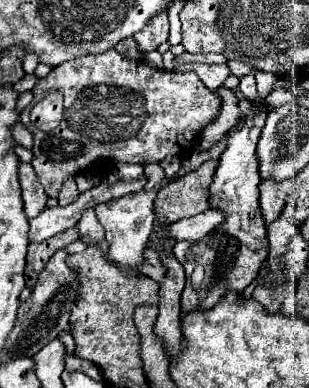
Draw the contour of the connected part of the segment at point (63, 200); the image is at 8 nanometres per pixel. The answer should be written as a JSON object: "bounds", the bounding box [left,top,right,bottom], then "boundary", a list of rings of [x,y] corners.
{"bounds":[58,181,78,205],"boundary":[[[66,181],[64,183],[64,189],[60,189],[60,195],[58,195],[58,205],[68,205],[72,201],[78,199],[78,189],[76,189],[76,183],[74,181]]]}

